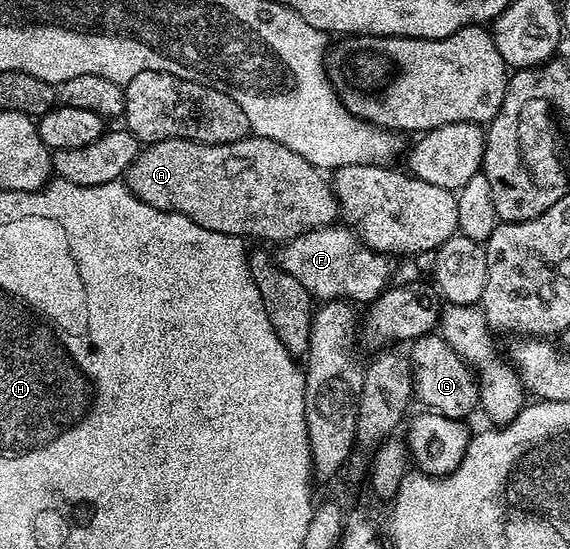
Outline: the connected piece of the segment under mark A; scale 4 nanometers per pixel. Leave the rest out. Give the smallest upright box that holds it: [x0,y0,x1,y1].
[125,136,340,244]

